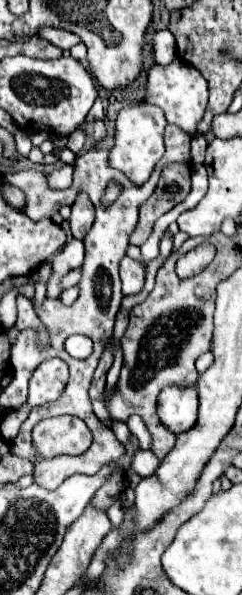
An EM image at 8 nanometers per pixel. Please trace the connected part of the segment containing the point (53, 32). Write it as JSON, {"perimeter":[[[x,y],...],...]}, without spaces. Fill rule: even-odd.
{"perimeter":[[[42,27],[38,31],[38,35],[50,43],[54,43],[56,47],[60,49],[70,49],[72,45],[80,43],[80,39],[74,35],[74,33],[68,33],[68,31],[62,31],[62,29],[54,29],[54,27]]]}

